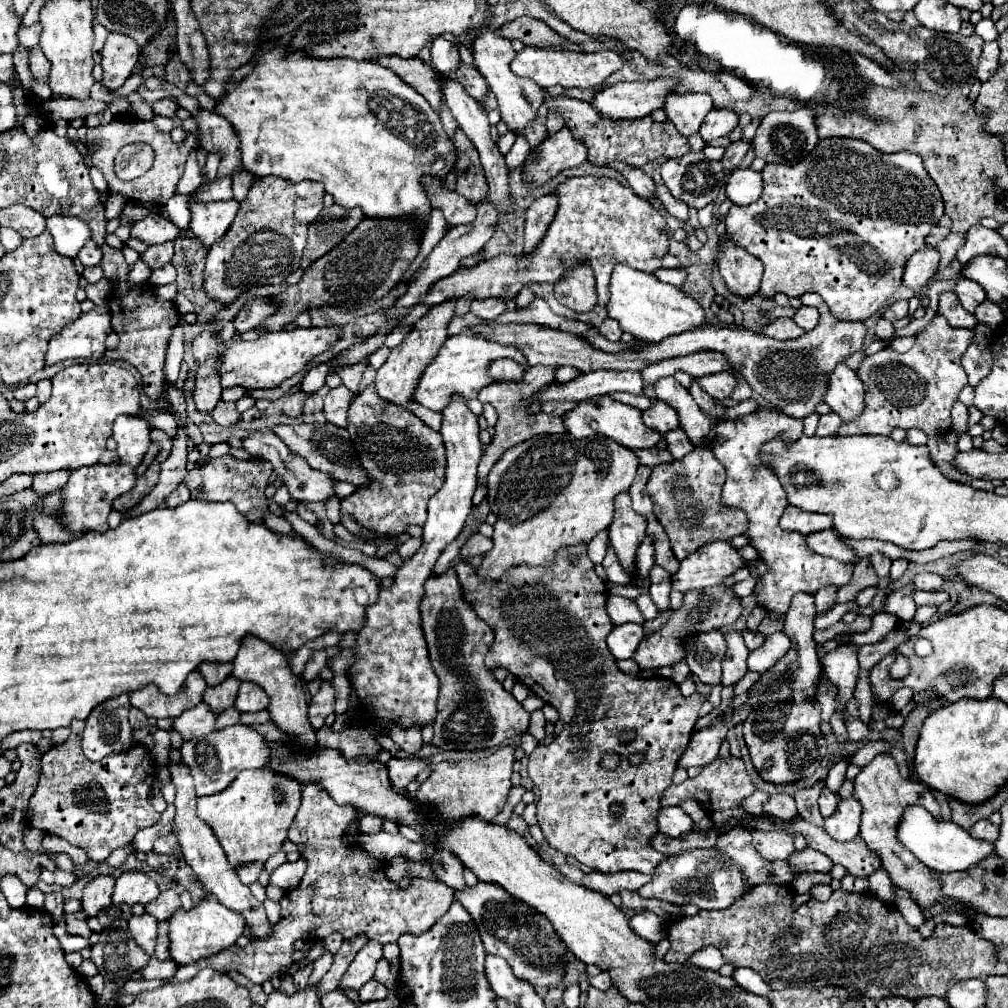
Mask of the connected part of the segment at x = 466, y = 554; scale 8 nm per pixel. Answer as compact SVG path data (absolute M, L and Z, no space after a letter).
M475 534L461 548L461 558L467 560L467 558L473 558L473 556L483 556L483 554L487 554L491 550L491 546L493 546L491 538L485 538L481 534Z

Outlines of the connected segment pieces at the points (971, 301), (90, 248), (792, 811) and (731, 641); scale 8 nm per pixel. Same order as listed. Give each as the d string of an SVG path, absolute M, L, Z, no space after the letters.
M961 278L961 280L959 280L959 284L955 286L955 294L957 294L959 302L963 304L963 308L965 308L967 312L975 312L975 308L977 308L983 300L987 300L985 290L983 290L977 282L971 282L969 278Z
M89 240L81 250L79 250L79 260L83 266L95 266L101 262L101 248L95 246L93 240Z
M773 794L769 798L769 802L763 806L763 812L787 820L787 818L793 818L797 814L797 808L795 808L793 796L789 796L789 794Z
M727 632L725 642L727 642L727 654L723 658L723 680L721 682L723 686L729 686L729 684L737 684L745 676L749 650L739 632Z

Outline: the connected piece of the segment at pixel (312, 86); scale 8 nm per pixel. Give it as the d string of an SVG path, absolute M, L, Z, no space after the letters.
M279 38L261 42L255 48L253 62L253 72L239 82L229 80L227 92L215 100L213 108L235 128L241 142L241 162L251 174L289 178L291 182L323 182L325 192L329 192L337 204L345 208L361 206L365 216L419 214L419 220L429 220L431 204L419 178L423 174L445 178L445 158L449 154L449 162L455 162L455 154L437 112L419 92L377 62L359 62L355 58L307 58L301 50L287 50L287 44L279 44Z

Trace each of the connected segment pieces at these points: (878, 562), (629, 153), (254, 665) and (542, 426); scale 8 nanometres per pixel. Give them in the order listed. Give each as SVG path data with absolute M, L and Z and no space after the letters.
M877 552L877 554L871 556L871 564L873 564L873 568L875 568L875 572L877 572L879 578L887 578L887 576L889 576L891 558L887 558L887 556L883 556L881 552Z
M545 92L543 104L549 108L549 112L557 112L565 118L567 128L589 148L589 162L597 166L605 166L611 162L627 162L629 166L641 168L655 158L679 158L691 150L687 138L681 136L669 120L655 122L649 116L637 120L607 120L585 100L567 98L565 94L551 96L549 92Z
M245 636L241 640L241 648L233 660L233 676L239 680L249 680L259 684L271 698L269 704L269 712L271 712L271 720L277 724L277 728L281 728L287 734L295 736L295 742L299 742L299 746L303 748L315 748L317 740L315 740L315 732L307 720L307 698L303 694L303 684L301 680L291 672L291 666L287 662L287 656L273 648L271 644L265 644L263 640L255 638L255 636Z
M533 366L525 372L521 382L493 382L479 392L479 400L489 402L491 406L495 406L495 410L499 414L499 420L495 424L495 436L493 436L491 444L485 446L481 462L479 462L479 480L481 482L485 482L485 476L489 474L491 466L499 460L499 456L507 450L507 446L515 446L519 442L525 442L525 440L537 436L537 434L565 432L561 418L555 418L555 416L549 416L549 414L543 414L543 412L539 412L537 416L529 416L527 406L523 408L523 404L519 404L519 402L523 402L523 398L529 398L535 390L539 390L539 388L551 384L551 382L555 382L555 368L553 366Z

